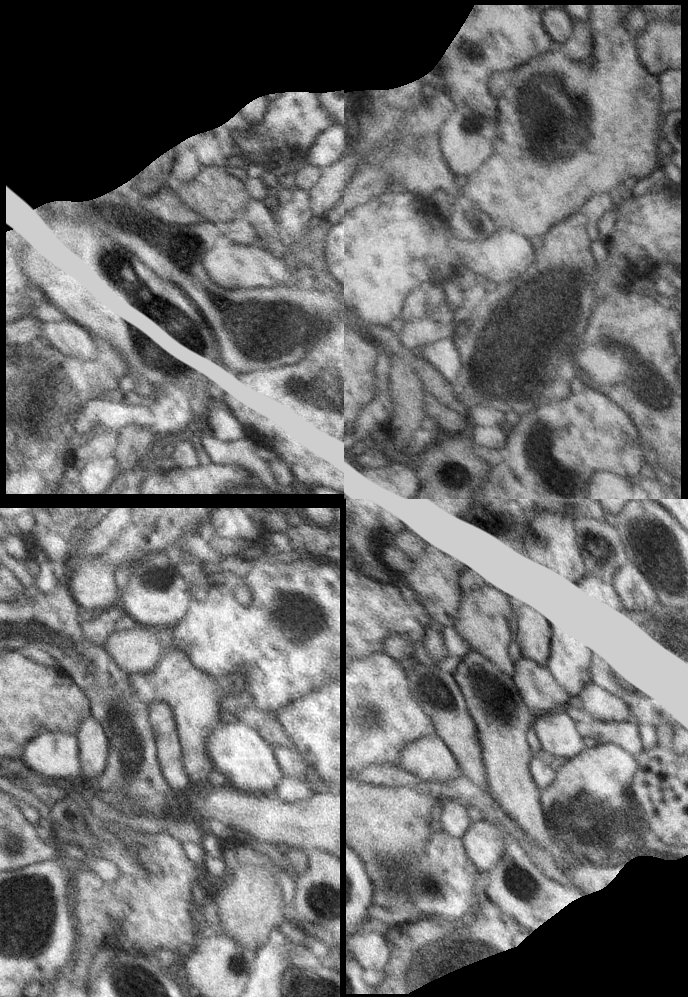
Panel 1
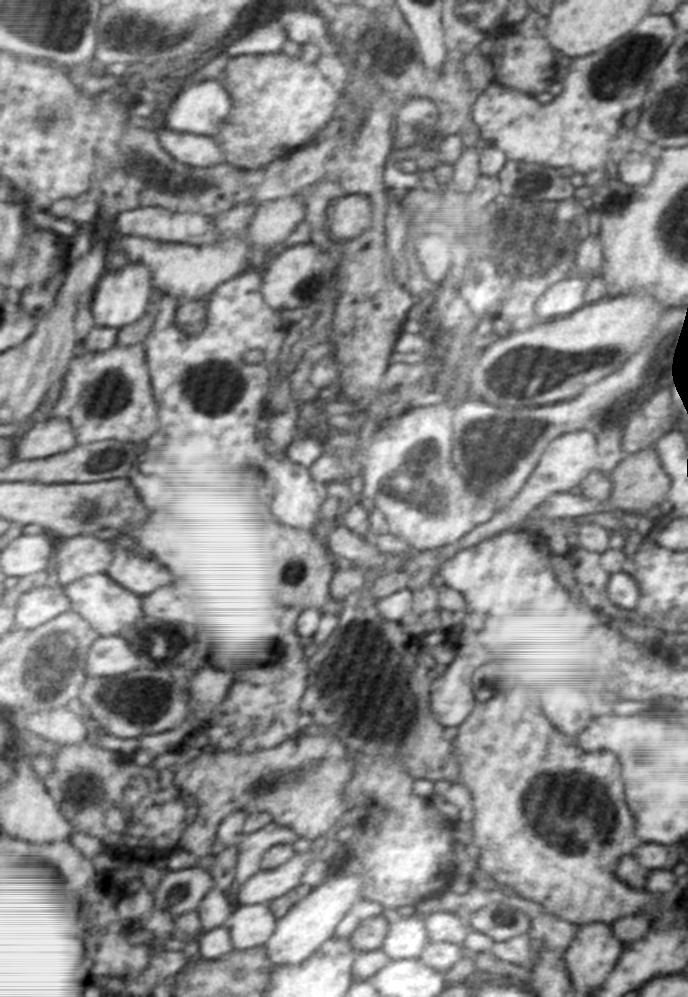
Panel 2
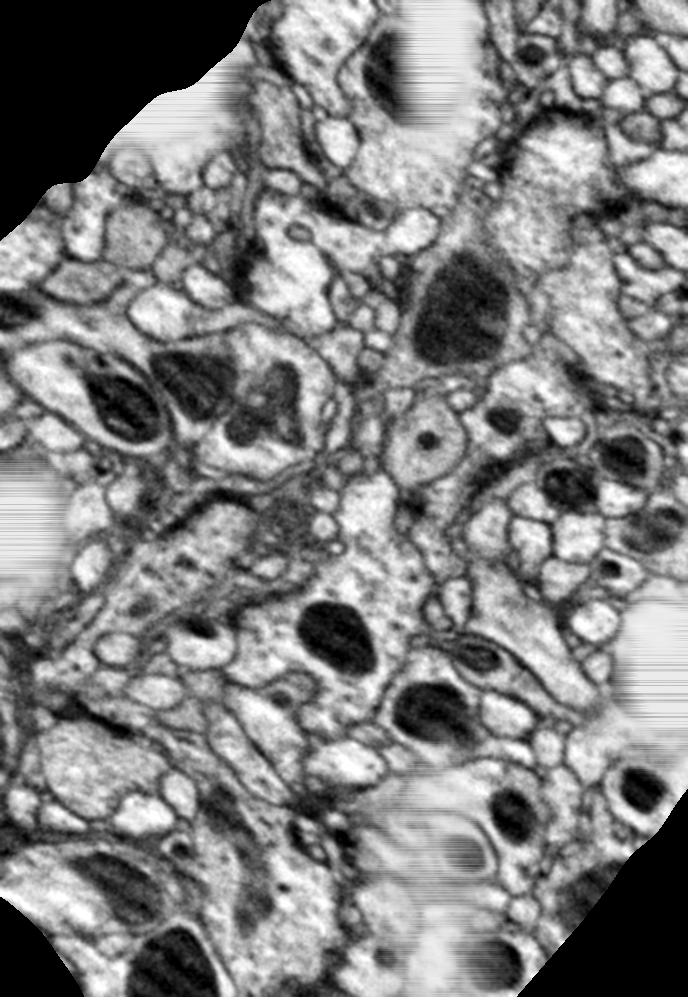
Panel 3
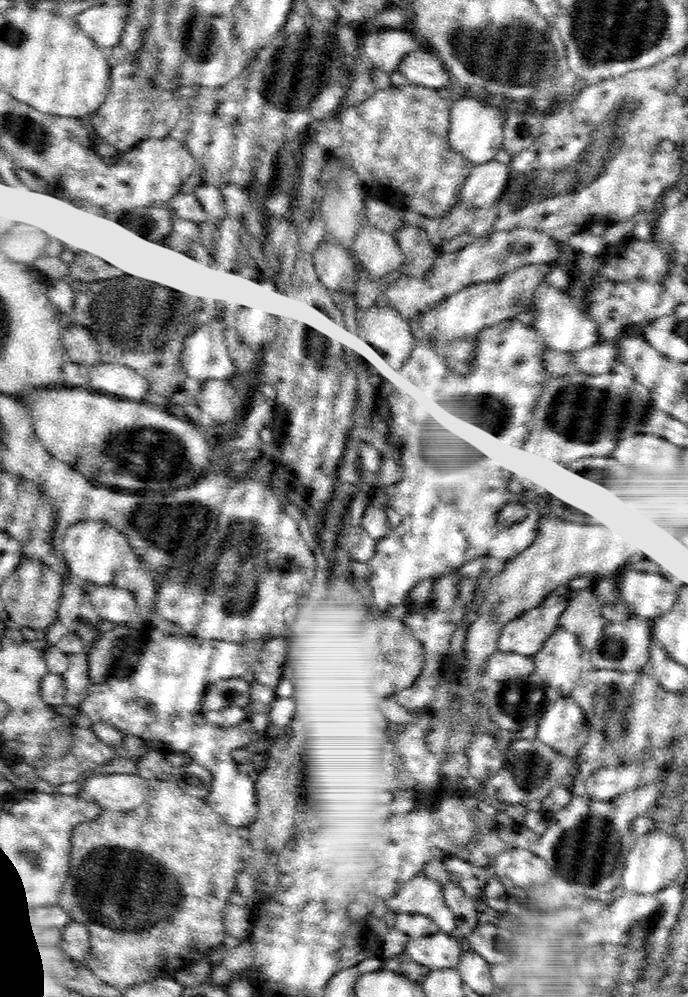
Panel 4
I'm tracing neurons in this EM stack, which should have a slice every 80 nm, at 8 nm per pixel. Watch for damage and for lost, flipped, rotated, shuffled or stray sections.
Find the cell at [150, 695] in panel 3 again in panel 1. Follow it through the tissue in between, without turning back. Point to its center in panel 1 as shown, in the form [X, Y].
[137, 648]

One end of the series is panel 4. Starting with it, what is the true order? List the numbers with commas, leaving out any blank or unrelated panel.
4, 3, 2, 1

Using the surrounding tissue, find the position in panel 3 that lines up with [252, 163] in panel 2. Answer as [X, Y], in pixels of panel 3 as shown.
[148, 743]

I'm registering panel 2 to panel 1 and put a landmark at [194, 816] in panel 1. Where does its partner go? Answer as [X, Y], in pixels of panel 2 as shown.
[93, 224]

